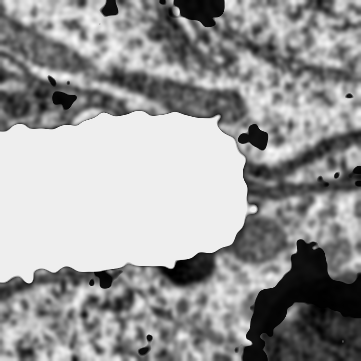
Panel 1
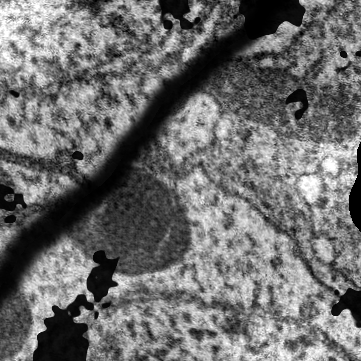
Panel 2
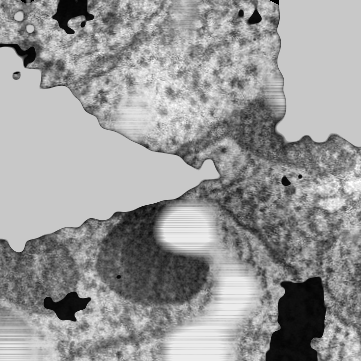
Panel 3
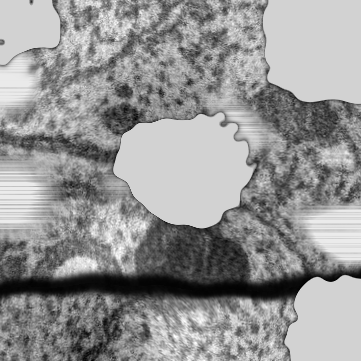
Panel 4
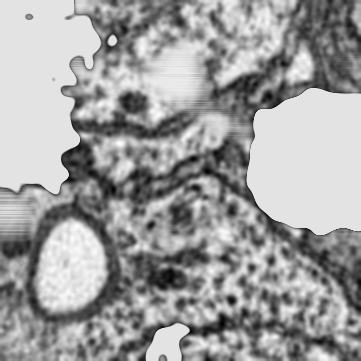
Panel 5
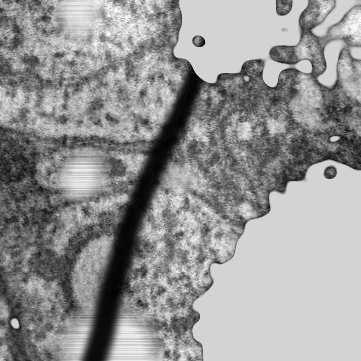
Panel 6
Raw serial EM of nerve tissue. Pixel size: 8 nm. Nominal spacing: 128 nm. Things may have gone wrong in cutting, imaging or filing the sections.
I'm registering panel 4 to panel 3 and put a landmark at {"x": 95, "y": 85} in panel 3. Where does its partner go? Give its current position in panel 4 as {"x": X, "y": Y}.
{"x": 118, "y": 67}

